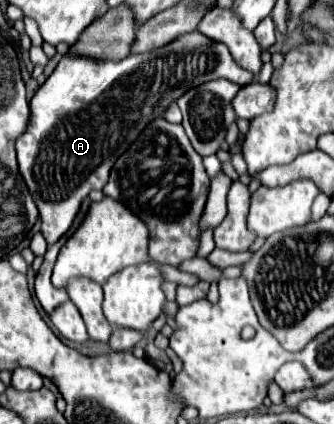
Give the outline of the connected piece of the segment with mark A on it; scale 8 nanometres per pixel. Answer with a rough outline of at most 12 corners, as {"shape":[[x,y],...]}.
{"shape":[[200,31],[120,61],[66,53],[18,167],[56,243],[188,89],[248,85]]}

